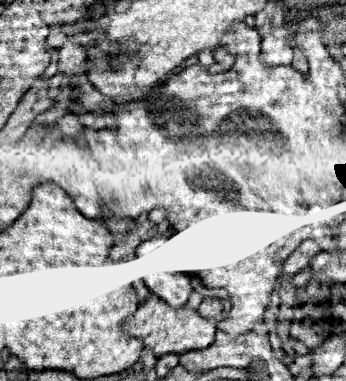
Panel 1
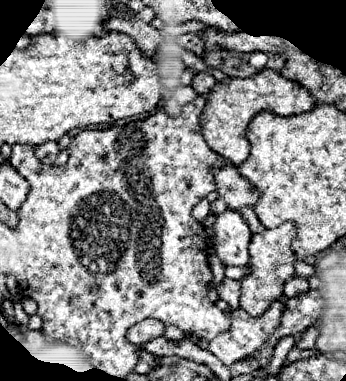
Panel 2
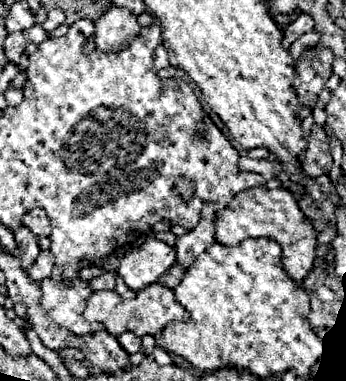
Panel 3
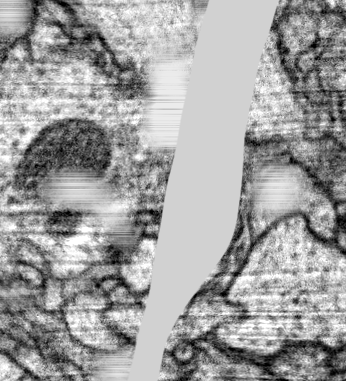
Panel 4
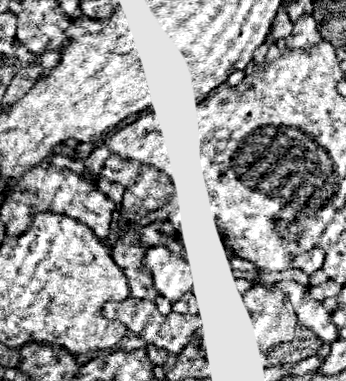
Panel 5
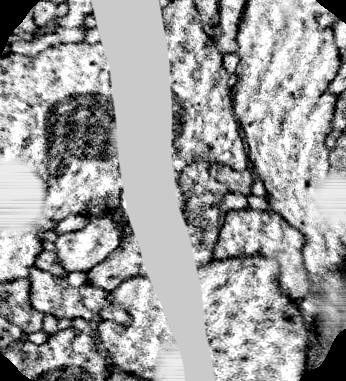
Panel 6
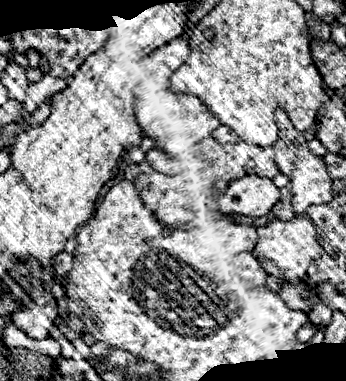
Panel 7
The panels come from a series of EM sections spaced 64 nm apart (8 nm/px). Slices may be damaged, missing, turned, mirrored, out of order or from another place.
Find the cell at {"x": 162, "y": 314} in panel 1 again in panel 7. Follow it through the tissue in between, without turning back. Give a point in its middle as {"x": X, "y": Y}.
{"x": 309, "y": 182}

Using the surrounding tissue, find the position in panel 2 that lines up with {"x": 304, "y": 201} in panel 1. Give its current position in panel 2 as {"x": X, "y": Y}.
{"x": 97, "y": 311}

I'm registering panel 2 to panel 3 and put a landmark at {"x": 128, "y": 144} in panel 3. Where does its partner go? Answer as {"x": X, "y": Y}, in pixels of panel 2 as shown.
{"x": 114, "y": 215}

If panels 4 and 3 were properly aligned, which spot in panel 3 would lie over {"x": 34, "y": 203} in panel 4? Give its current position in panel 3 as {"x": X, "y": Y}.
{"x": 64, "y": 180}

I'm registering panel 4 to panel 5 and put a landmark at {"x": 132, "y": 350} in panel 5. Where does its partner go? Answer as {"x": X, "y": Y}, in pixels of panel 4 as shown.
{"x": 207, "y": 350}

